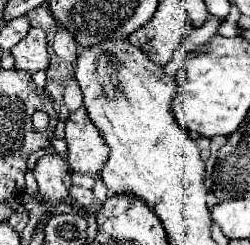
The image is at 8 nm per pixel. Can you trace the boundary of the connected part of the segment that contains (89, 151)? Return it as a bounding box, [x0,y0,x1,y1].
[65,105,109,175]

